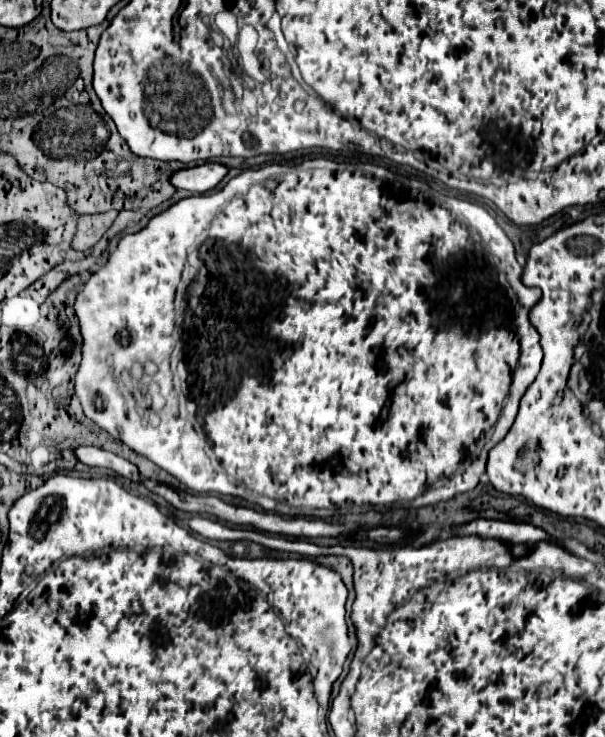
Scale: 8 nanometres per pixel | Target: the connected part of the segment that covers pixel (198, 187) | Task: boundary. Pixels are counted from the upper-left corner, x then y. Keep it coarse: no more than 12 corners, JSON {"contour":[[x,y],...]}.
{"contour":[[225,164],[179,170],[173,186],[191,192],[213,190],[225,178]]}

